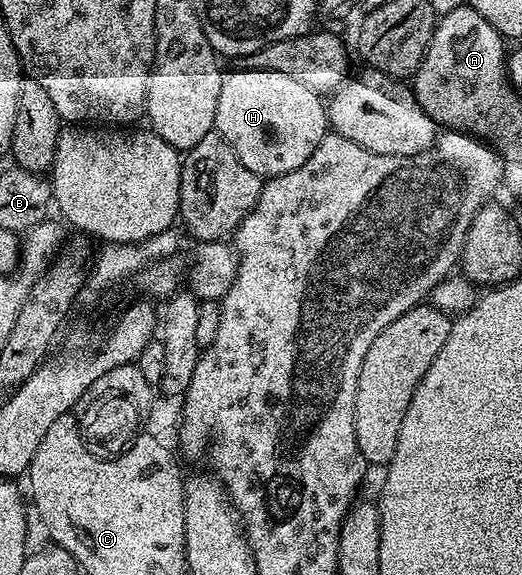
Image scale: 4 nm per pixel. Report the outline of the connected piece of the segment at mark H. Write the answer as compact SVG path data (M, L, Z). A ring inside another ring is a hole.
M240 70L224 77L223 86L219 90L219 106L217 107L217 135L229 143L231 150L256 176L272 178L291 174L319 146L322 136L327 132L327 116L323 111L323 100L320 95L305 88L303 82L289 79L287 74L278 72L258 72L256 70Z

